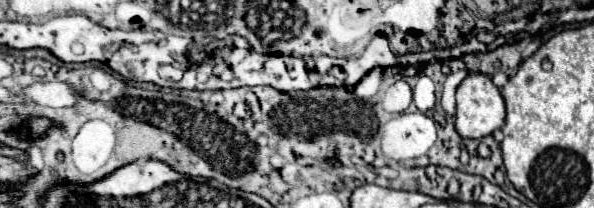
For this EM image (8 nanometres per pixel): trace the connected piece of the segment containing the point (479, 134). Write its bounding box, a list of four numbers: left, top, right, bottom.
[456,72,506,138]

